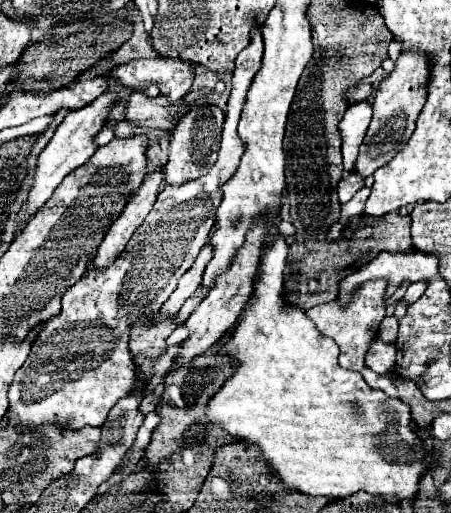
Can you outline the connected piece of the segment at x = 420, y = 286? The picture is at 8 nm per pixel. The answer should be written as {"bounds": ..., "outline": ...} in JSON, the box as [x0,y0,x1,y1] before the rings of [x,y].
{"bounds":[404,281,428,303],"outline":[[[416,281],[416,283],[412,283],[412,285],[408,287],[408,291],[406,291],[404,299],[406,299],[408,303],[418,301],[418,299],[422,297],[422,293],[426,291],[426,287],[428,287],[428,281]]]}

